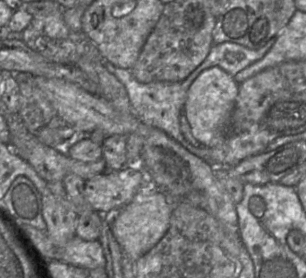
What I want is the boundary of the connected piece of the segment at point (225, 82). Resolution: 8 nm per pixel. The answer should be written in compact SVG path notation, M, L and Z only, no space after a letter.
M213 66L202 71L189 88L183 113L193 136L204 147L212 148L223 143L231 124L238 95L238 83L222 68Z

